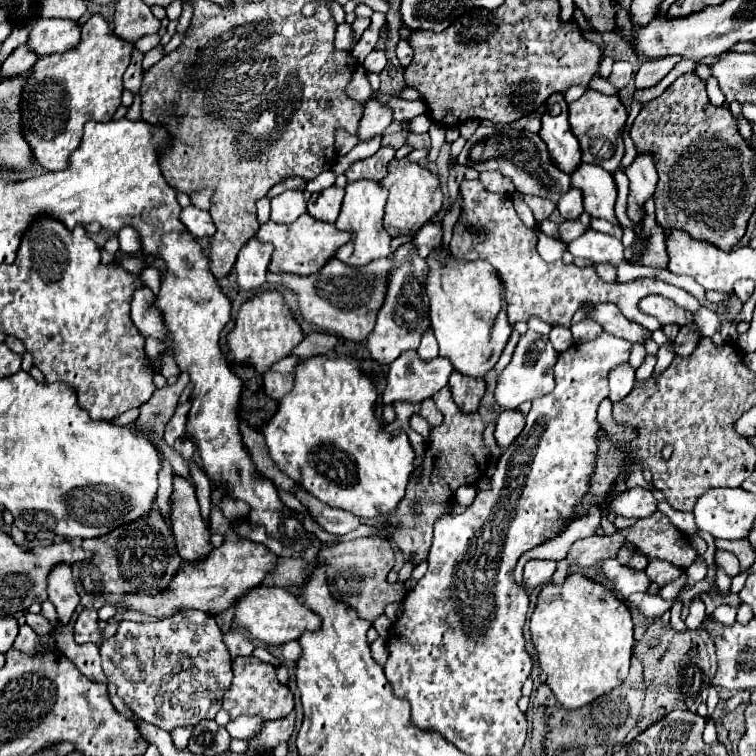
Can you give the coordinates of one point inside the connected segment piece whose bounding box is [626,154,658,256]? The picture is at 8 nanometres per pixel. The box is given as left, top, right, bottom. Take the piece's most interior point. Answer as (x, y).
(642, 176)

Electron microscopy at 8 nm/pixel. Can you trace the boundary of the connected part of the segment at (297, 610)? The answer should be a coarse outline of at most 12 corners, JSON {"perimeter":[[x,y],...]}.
{"perimeter":[[258,586],[236,602],[236,622],[282,646],[322,620],[282,588]]}

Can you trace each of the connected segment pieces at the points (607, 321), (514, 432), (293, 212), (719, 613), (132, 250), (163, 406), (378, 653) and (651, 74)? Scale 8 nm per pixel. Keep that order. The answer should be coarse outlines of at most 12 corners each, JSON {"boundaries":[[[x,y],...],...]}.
{"boundaries":[[[586,304],[590,318],[632,344],[646,344],[650,330],[624,318],[614,304]],[[504,410],[496,420],[496,442],[510,446],[524,430],[520,410]],[[302,190],[272,198],[272,222],[290,224],[304,212]],[[718,606],[714,618],[724,624],[736,622],[734,606]],[[130,226],[118,232],[120,250],[140,252],[140,234]],[[182,372],[174,386],[156,390],[136,420],[138,434],[164,434],[190,380]],[[388,639],[370,644],[371,655],[381,666],[388,658]],[[650,60],[636,72],[636,90],[652,88],[682,60]]]}

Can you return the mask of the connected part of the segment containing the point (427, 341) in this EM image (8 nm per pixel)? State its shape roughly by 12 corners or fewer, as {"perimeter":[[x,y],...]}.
{"perimeter":[[432,330],[422,336],[418,356],[426,362],[438,356]]}

